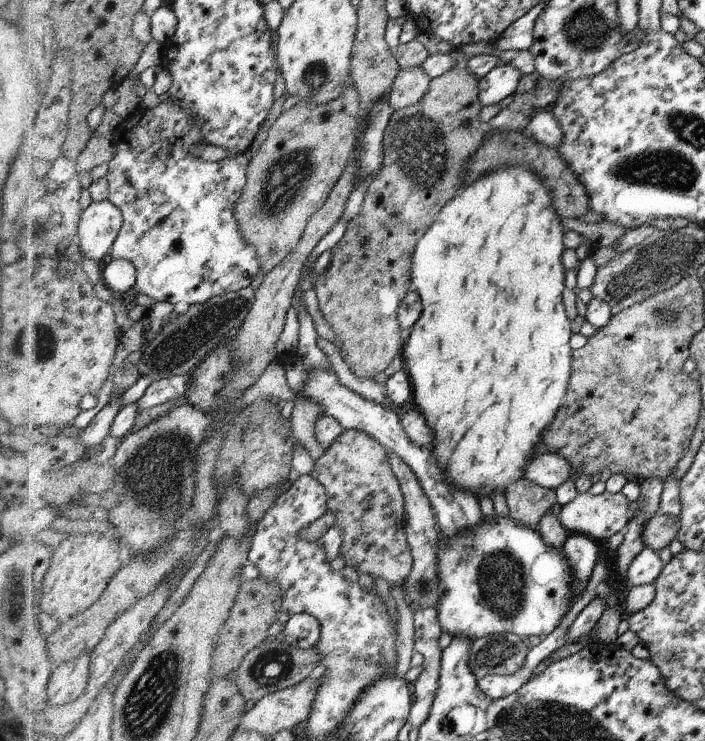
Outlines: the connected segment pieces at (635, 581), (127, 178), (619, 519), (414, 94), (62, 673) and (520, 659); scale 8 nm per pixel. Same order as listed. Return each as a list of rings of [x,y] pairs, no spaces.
[[[644,546],[643,550],[629,563],[625,575],[628,584],[632,587],[653,584],[660,577],[665,567],[658,553]]]
[[[169,95],[163,97],[162,102],[154,109],[146,108],[144,104],[141,104],[140,107],[136,109],[136,114],[132,114],[126,124],[128,124],[128,126],[134,126],[134,130],[130,130],[130,132],[126,132],[126,136],[122,136],[122,140],[120,140],[120,142],[122,142],[122,144],[120,144],[120,152],[116,158],[112,160],[108,177],[111,193],[109,200],[123,210],[125,217],[123,232],[120,234],[119,240],[113,248],[112,257],[114,260],[125,259],[129,262],[134,262],[138,270],[138,283],[136,284],[135,290],[139,294],[154,298],[158,303],[165,301],[175,305],[184,302],[190,305],[204,304],[208,302],[208,300],[215,299],[221,295],[252,287],[252,284],[255,284],[255,281],[263,272],[263,266],[259,258],[259,249],[243,236],[240,220],[237,216],[237,205],[243,198],[247,191],[247,185],[249,184],[249,168],[252,162],[252,160],[248,160],[249,154],[227,157],[218,162],[208,162],[208,160],[204,160],[204,158],[198,158],[198,156],[196,156],[198,146],[210,144],[205,142],[207,139],[204,135],[204,122],[201,121],[200,116],[195,115],[191,109],[177,103],[175,99]]]
[[[577,492],[571,497],[571,502],[562,505],[562,510],[558,514],[559,522],[569,534],[582,534],[594,541],[604,542],[617,532],[623,532],[628,526],[629,504],[622,492],[617,494],[604,492],[598,496]]]
[[[421,67],[400,70],[387,98],[391,108],[398,111],[417,104],[426,95],[431,80]]]
[[[88,650],[72,662],[64,663],[56,669],[49,687],[50,708],[75,701],[87,688],[89,679],[89,657],[93,650]]]
[[[507,633],[472,642],[469,668],[478,682],[489,675],[512,675],[524,664],[529,648],[526,640]]]

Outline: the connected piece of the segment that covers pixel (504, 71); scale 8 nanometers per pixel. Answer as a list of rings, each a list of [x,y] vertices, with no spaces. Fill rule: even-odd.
[[[501,63],[480,80],[480,101],[487,106],[499,104],[518,91],[521,81],[521,70],[514,68],[512,64]]]

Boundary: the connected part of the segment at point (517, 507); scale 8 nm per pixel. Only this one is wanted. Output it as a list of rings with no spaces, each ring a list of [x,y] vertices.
[[[526,476],[514,482],[504,492],[506,504],[510,509],[510,517],[516,522],[536,528],[545,513],[548,513],[559,498],[558,490],[548,489],[527,480]]]

